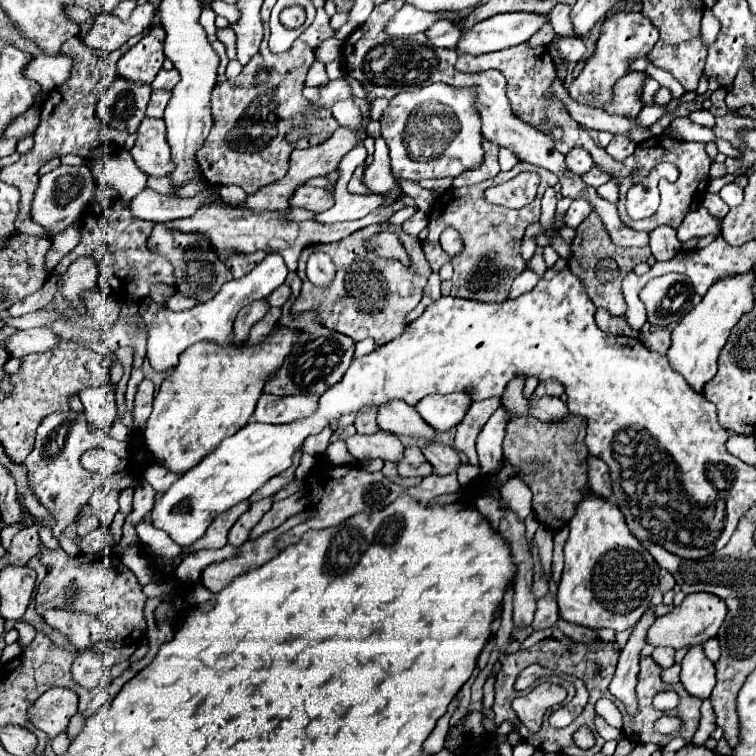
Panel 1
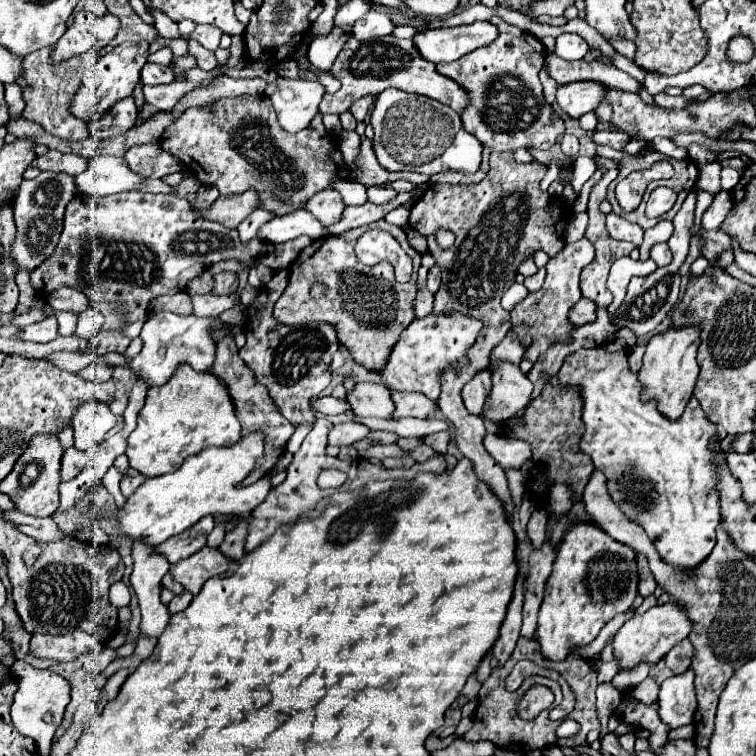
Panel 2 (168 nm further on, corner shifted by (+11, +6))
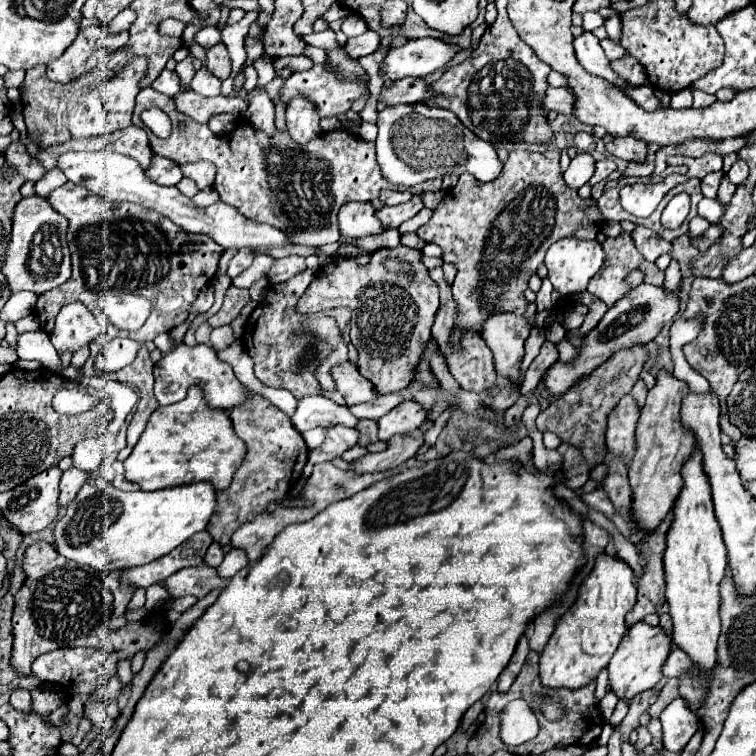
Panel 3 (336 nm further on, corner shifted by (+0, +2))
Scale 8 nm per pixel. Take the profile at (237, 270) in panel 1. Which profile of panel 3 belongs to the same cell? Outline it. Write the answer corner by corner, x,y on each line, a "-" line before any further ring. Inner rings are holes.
229,286
229,290
227,290
227,294
225,294
225,302
223,302
221,310
219,310
215,316
211,316
211,318
207,320
207,322
209,322
209,326
211,326
211,328
221,328
221,326
231,324
231,322
239,316
241,308
243,308
249,300
251,300
251,298
249,298
249,290

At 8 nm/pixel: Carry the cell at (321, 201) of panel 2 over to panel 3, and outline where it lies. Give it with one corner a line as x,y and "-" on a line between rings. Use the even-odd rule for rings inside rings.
349,202
339,212
339,230
341,236
363,238
383,232
383,224
375,216
371,202

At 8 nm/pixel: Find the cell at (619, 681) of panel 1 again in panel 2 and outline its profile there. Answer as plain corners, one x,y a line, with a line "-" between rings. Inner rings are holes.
602,682
602,684
598,684
598,688
596,688
596,698
598,698
598,716
600,716
600,722
602,722
602,728
600,728
600,736
602,736
602,732
604,730
608,730
606,728
606,722
608,722
608,718
612,716
612,710
616,708
616,704
620,702
620,696
622,696
622,692
612,684
612,682

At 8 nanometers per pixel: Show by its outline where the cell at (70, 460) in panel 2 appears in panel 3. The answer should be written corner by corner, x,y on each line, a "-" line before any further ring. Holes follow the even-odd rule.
71,466
67,472
63,472
63,476
61,476
61,492
59,492
59,508
67,506
77,496
77,492
83,486
85,480
87,480
87,474
81,474
75,466

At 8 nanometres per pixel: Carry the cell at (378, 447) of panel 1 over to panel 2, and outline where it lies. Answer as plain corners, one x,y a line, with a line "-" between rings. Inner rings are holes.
344,422
336,424
328,434
328,444
332,446
352,446
358,440
364,440
370,434
370,428
358,422

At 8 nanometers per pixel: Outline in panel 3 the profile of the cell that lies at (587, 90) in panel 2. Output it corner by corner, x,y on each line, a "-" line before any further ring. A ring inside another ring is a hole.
547,88
543,98
543,114
559,112
569,116
571,114
571,92
565,92
565,88

